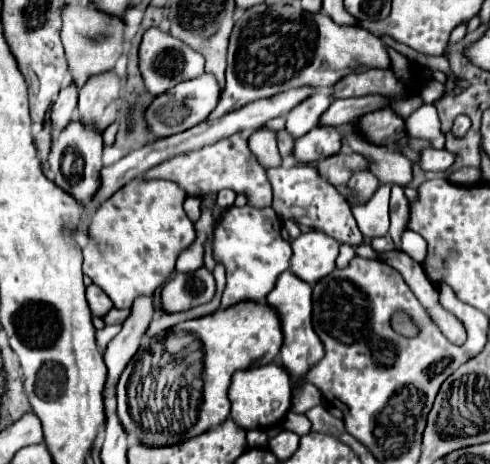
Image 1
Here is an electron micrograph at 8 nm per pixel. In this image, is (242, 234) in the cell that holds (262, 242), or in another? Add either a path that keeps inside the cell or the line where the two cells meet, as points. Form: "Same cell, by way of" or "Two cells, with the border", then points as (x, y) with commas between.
Same cell, by way of (254, 235)

